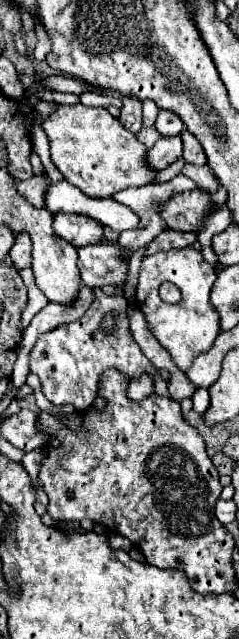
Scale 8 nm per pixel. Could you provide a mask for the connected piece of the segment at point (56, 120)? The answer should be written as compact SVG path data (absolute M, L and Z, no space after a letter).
M59 104L43 120L35 112L33 124L41 126L47 134L51 160L57 170L65 176L67 182L71 182L91 198L107 198L129 186L145 186L155 176L151 168L143 166L143 152L147 152L147 148L105 108Z

